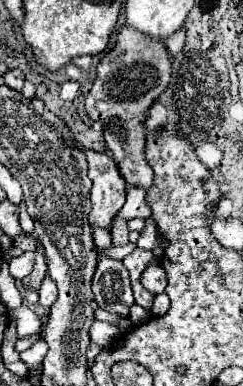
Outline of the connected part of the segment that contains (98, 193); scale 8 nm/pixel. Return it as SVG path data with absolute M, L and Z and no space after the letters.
M81 149L81 153L89 163L87 177L93 181L91 187L93 209L89 213L89 221L91 225L109 229L115 213L125 203L125 193L127 193L125 181L121 179L117 165L113 163L113 159L109 159L107 153L101 155L99 151L93 149Z

